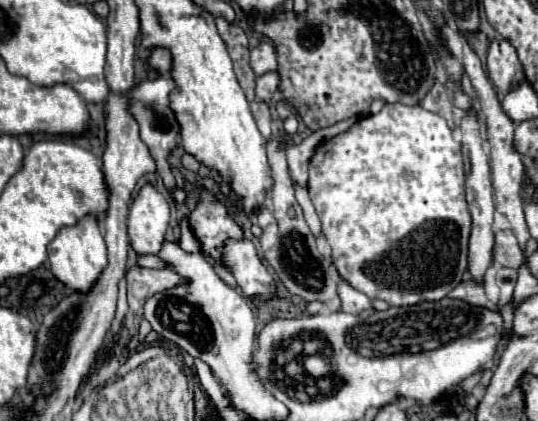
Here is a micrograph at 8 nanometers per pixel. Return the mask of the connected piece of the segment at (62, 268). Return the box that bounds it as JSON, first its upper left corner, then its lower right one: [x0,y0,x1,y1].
[48,216,106,292]

